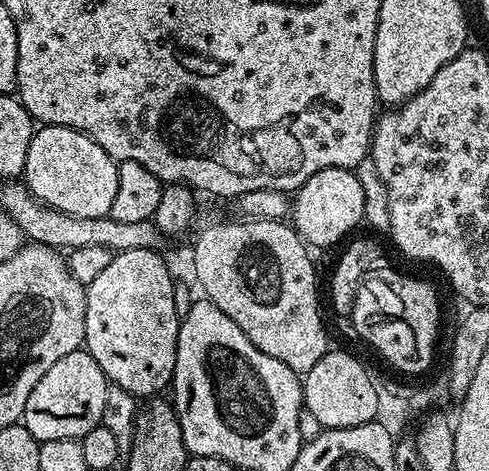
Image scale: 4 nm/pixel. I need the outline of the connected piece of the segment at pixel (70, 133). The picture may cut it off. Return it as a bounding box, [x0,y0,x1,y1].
[22,124,118,218]

